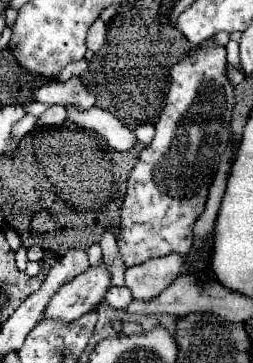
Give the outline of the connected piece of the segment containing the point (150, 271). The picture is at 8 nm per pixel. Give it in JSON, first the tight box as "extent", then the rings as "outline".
{"extent":[125,253,183,299],"outline":[[[171,253],[159,259],[149,259],[147,265],[129,267],[125,271],[125,285],[131,289],[133,299],[153,299],[165,287],[169,287],[183,271],[183,259],[179,253]]]}

